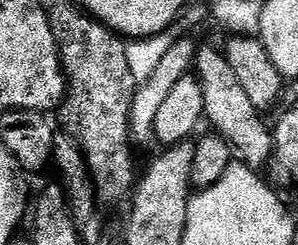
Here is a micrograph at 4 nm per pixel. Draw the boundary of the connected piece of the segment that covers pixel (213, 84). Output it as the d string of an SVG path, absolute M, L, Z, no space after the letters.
M215 48L198 49L195 57L194 71L197 79L203 86L203 97L205 98L204 117L209 121L216 133L222 135L223 139L231 145L237 153L238 159L256 170L263 170L263 167L273 160L275 150L275 138L269 124L262 120L260 109L249 102L245 90L238 80L233 66L229 66L226 55Z

